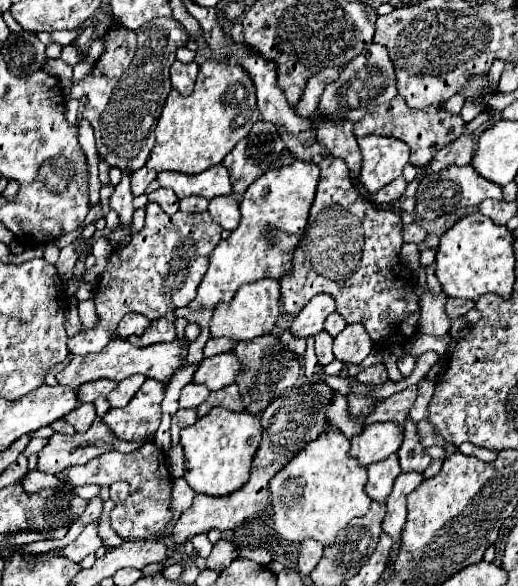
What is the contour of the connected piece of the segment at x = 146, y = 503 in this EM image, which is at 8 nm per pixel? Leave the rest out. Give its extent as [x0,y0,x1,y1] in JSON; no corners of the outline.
[63,442,173,540]

